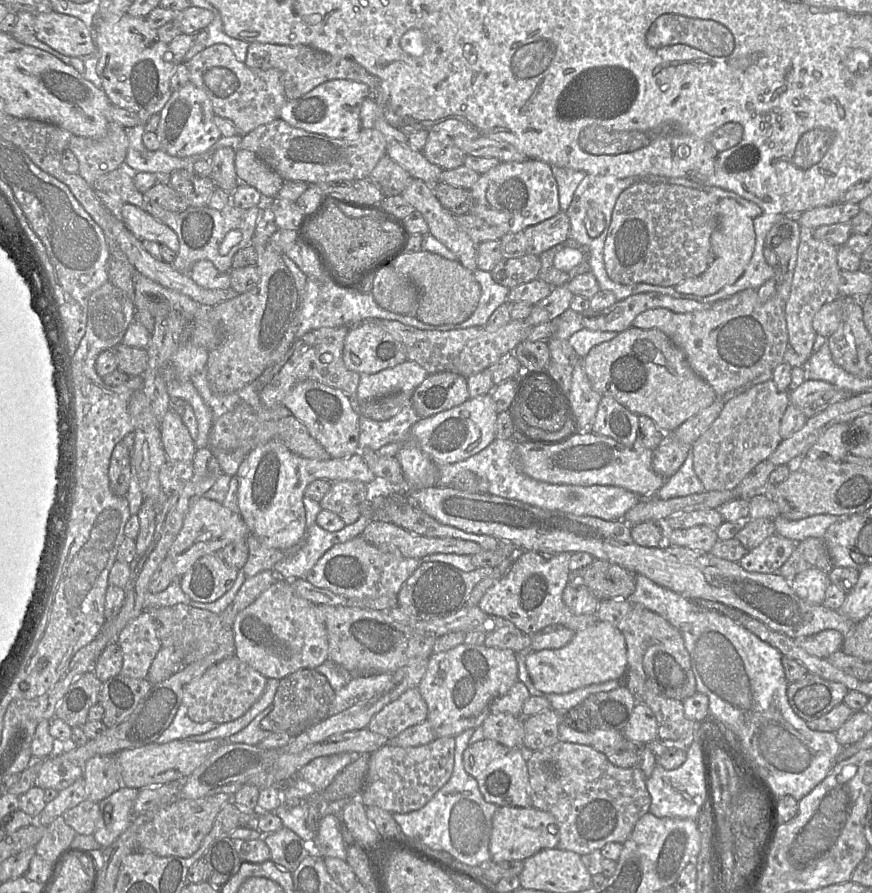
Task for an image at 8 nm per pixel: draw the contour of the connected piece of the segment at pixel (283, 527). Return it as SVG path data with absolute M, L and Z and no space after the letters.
M271 440L250 451L240 464L238 478L238 507L250 534L270 548L289 548L306 531L303 497L306 487L316 479L331 482L350 480L368 484L375 480L360 451L344 458L315 460L291 452L283 443Z

